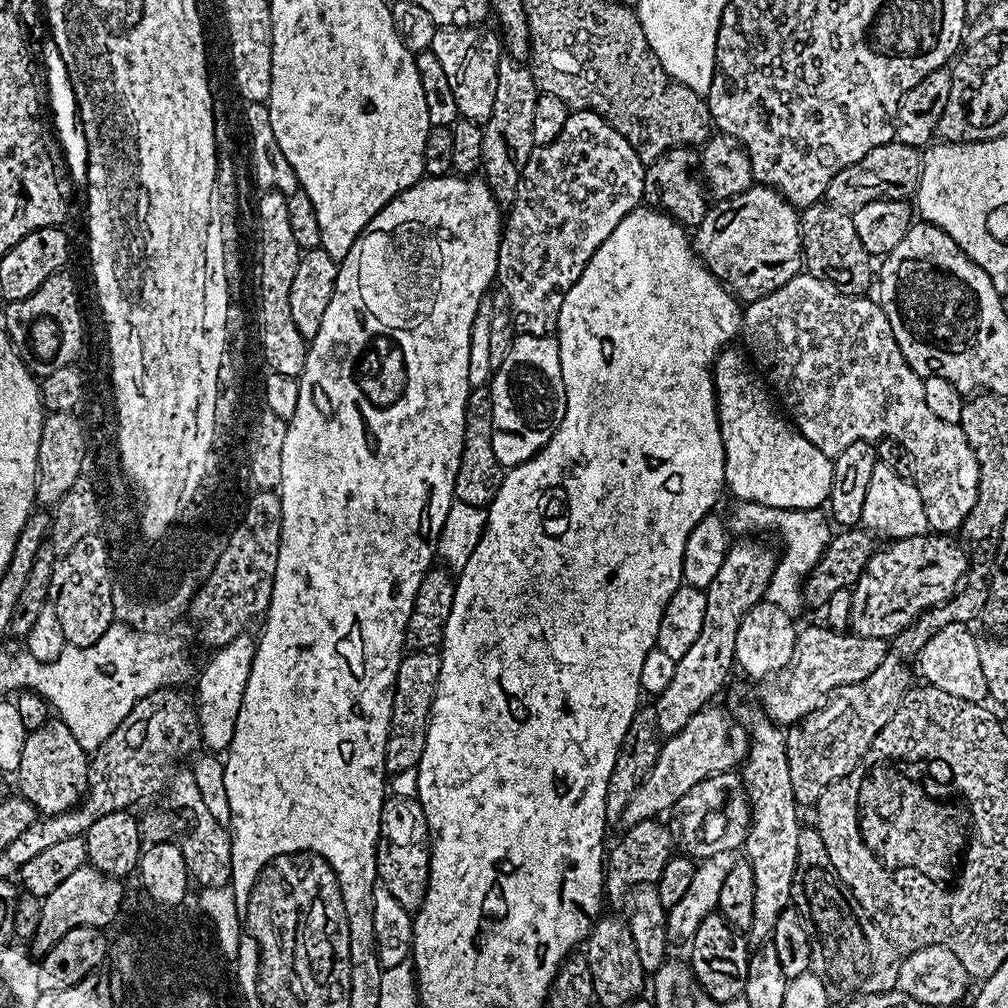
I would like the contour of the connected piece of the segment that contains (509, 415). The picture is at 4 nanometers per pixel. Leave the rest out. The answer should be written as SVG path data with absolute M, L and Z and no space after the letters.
M517 335L506 358L490 377L492 393L492 445L494 458L505 470L542 451L566 414L560 342L555 335Z

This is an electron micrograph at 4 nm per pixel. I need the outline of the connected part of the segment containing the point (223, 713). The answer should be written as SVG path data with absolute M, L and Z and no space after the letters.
M241 634L233 638L226 646L211 653L208 665L195 677L196 724L200 728L200 739L203 747L212 754L227 753L232 745L234 730L238 722L238 710L242 710L242 698L246 694L246 682L250 682L252 659L258 643L255 635Z

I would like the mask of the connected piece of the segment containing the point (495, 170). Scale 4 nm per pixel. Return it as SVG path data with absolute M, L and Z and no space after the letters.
M501 55L498 82L494 86L494 110L490 110L490 118L482 126L482 179L501 206L510 206L518 194L520 175L534 147L534 102L538 102L541 94L527 63Z

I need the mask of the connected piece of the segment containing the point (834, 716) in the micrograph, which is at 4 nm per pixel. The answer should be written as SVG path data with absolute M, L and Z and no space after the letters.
M973 555L957 592L937 608L926 609L913 624L906 626L906 630L893 636L886 658L882 658L874 674L862 678L862 682L857 684L840 687L819 708L785 731L790 786L794 790L797 805L815 806L835 780L841 780L854 770L882 727L890 722L890 718L894 718L900 699L913 687L914 680L908 663L911 660L913 663L919 657L920 648L926 646L926 642L930 642L930 638L934 638L942 626L968 624L983 613L989 579L989 561Z

